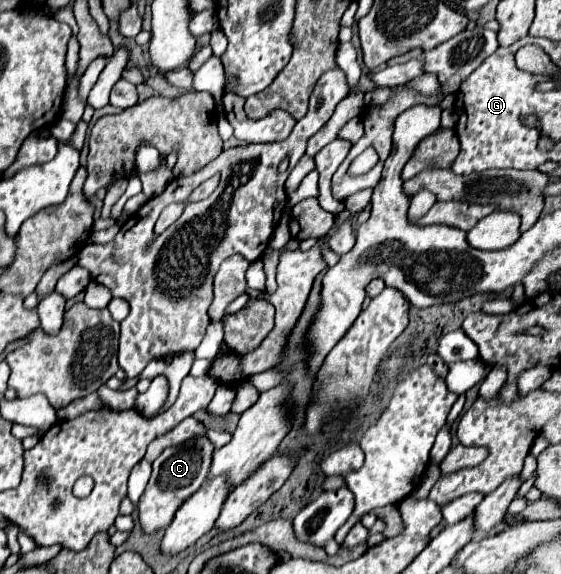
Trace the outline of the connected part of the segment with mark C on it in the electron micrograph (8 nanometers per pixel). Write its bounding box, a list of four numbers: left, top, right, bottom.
[137,437,213,531]

